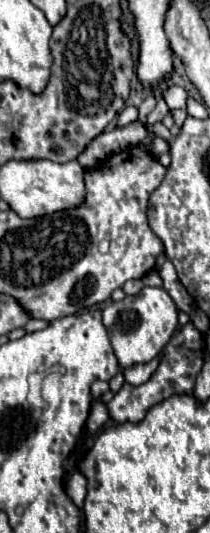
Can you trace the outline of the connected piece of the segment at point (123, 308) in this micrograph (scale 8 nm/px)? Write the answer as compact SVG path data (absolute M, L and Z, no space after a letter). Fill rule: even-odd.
M145 286L135 296L125 296L121 302L111 302L103 310L103 324L109 332L109 340L119 360L119 366L127 368L139 362L153 360L177 330L177 314L179 310L165 288Z

